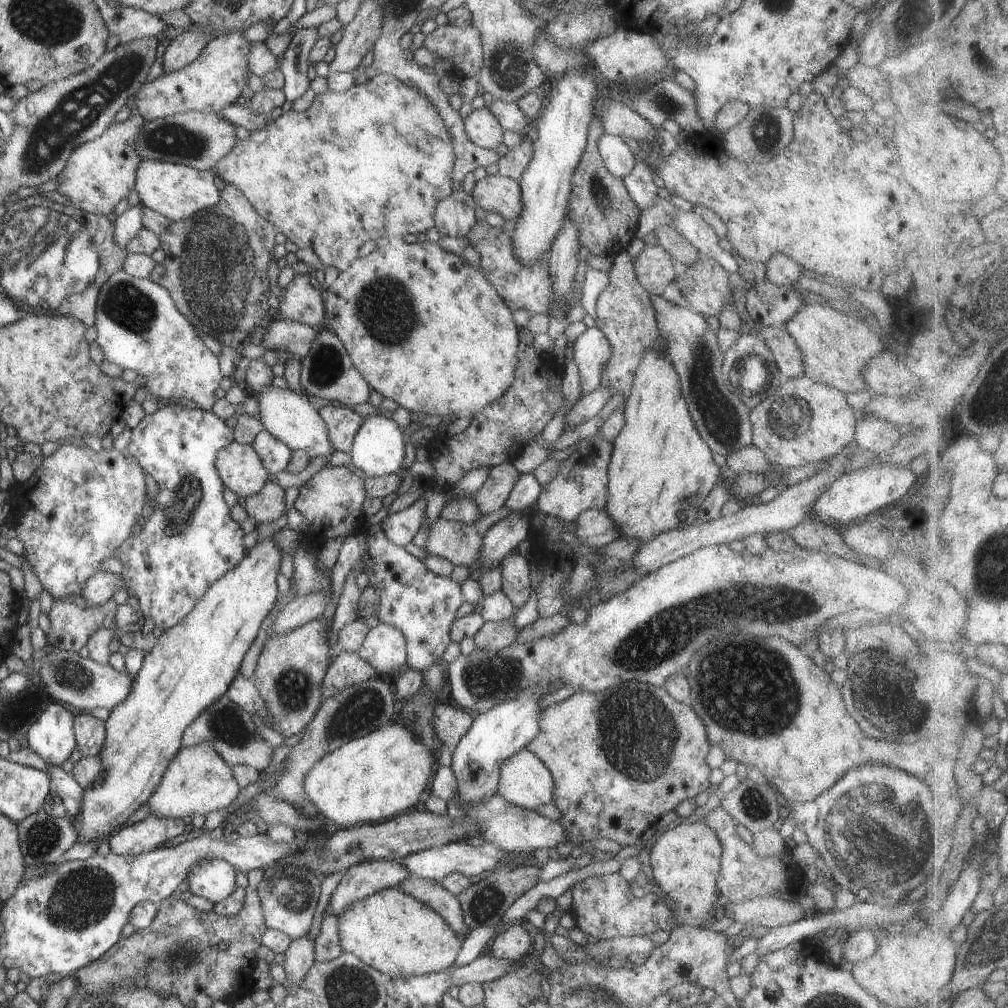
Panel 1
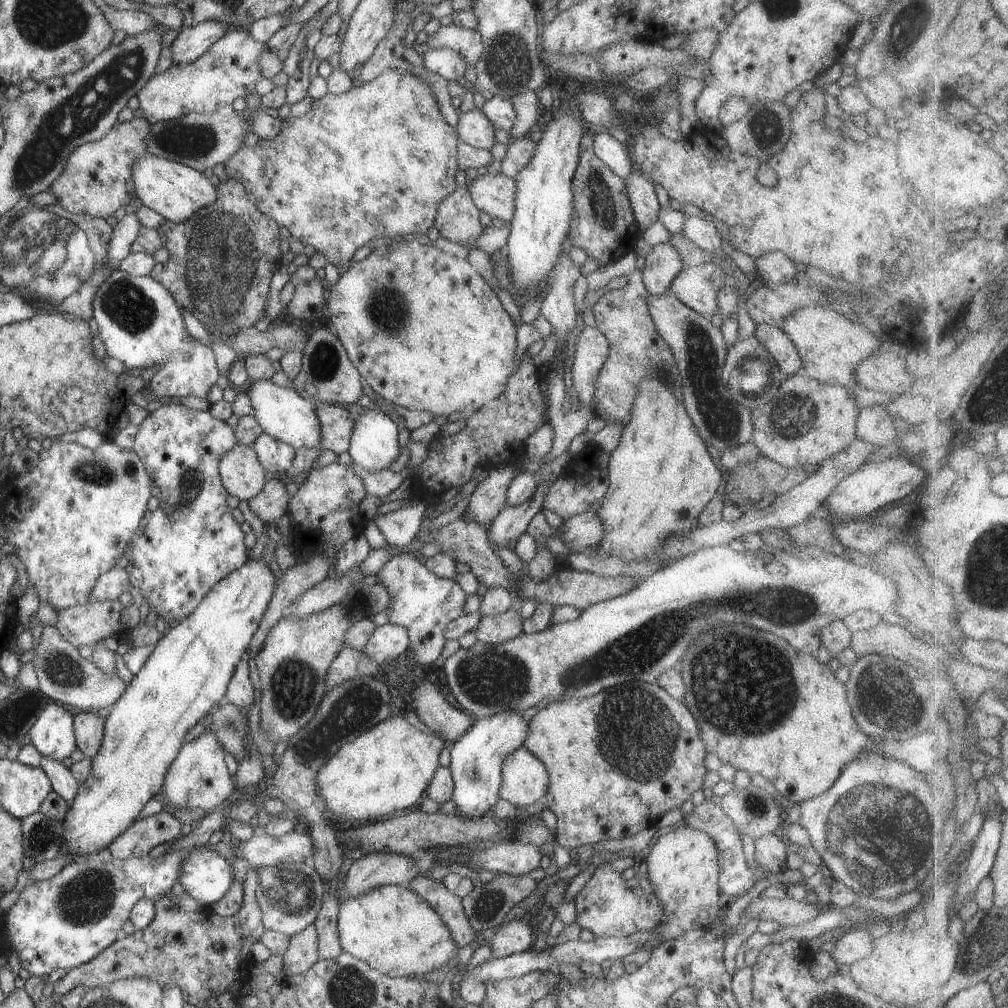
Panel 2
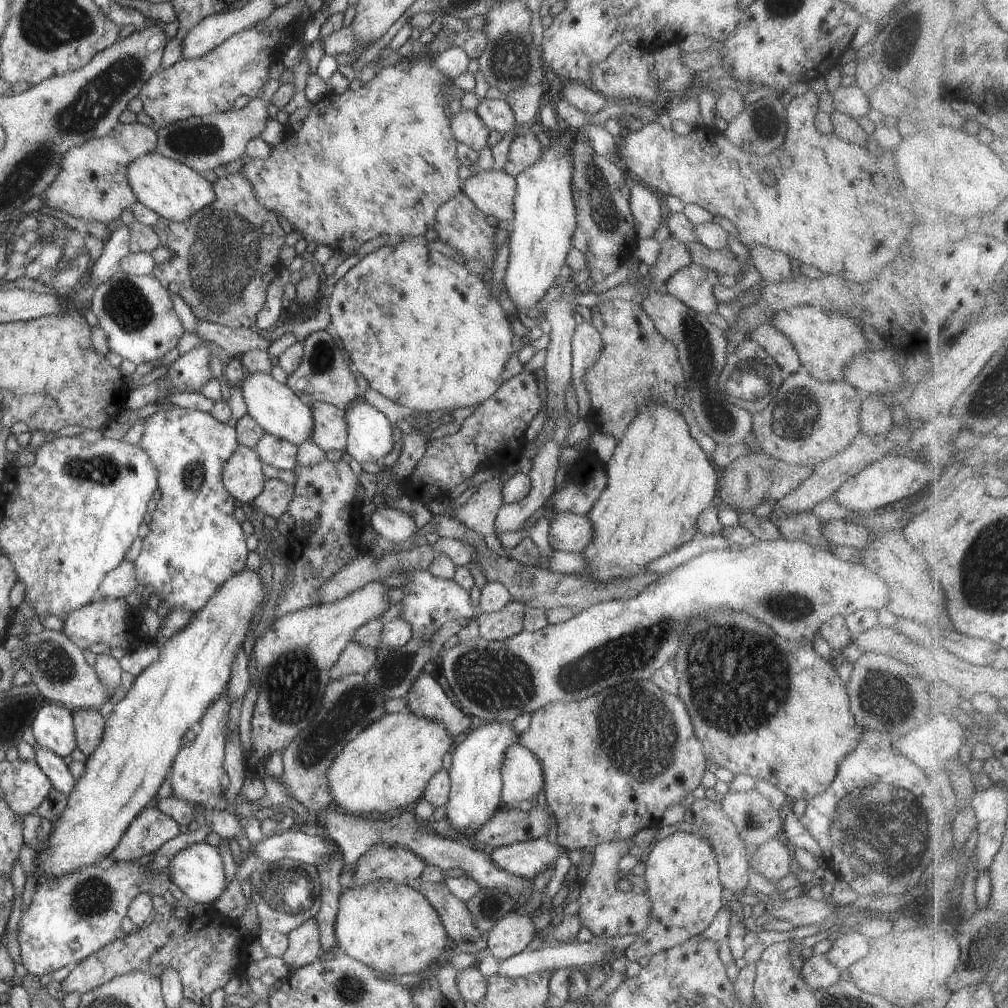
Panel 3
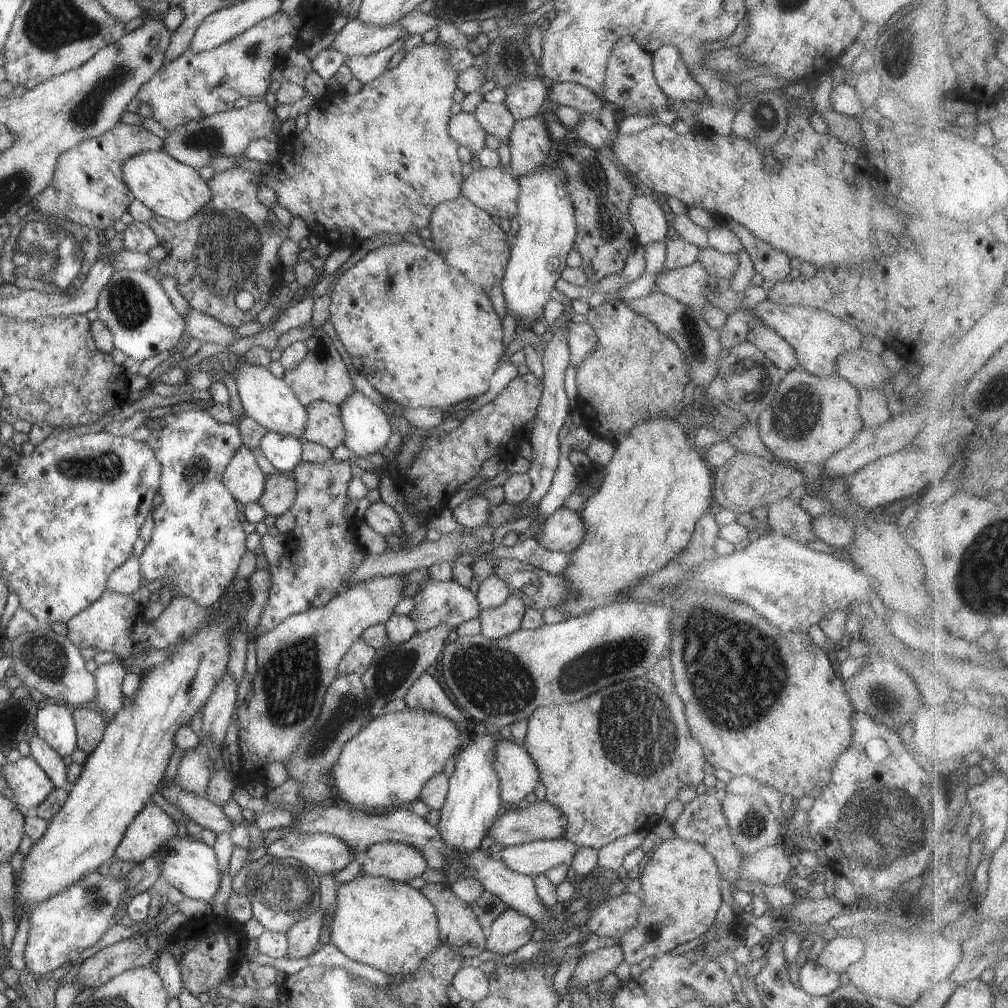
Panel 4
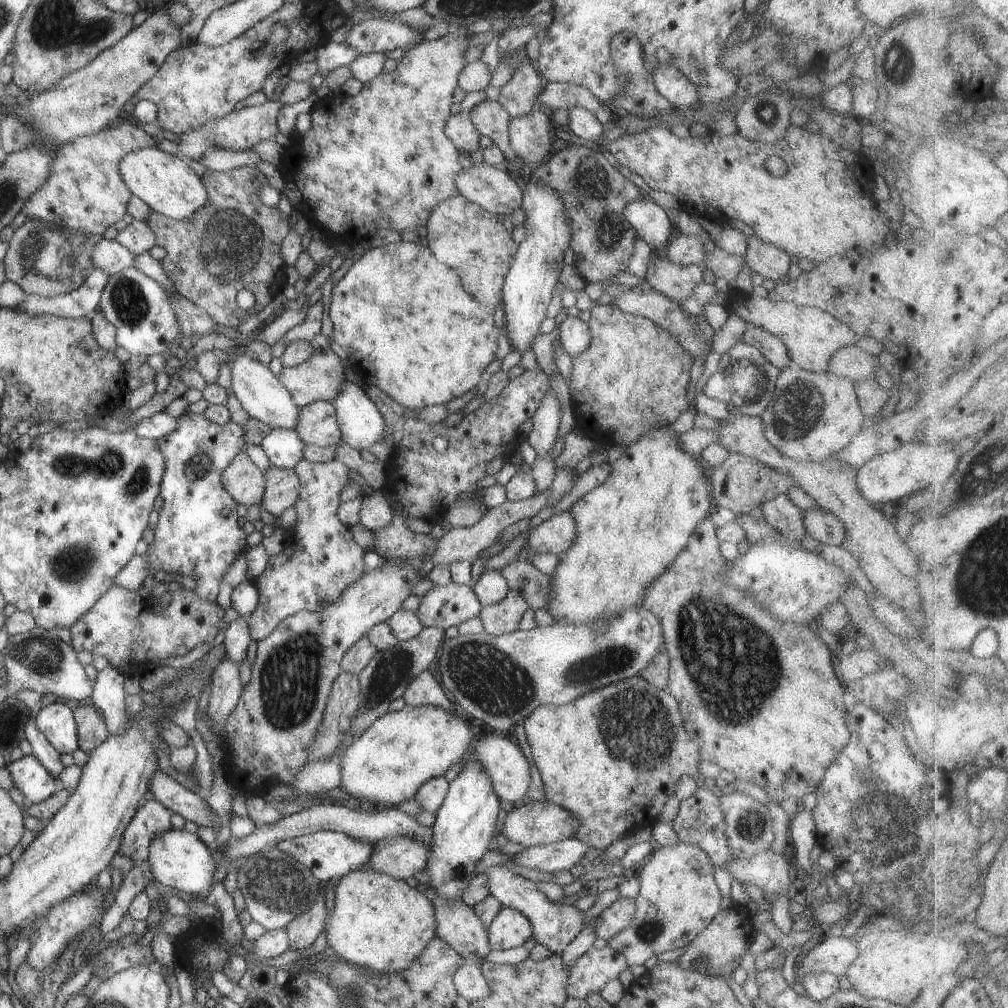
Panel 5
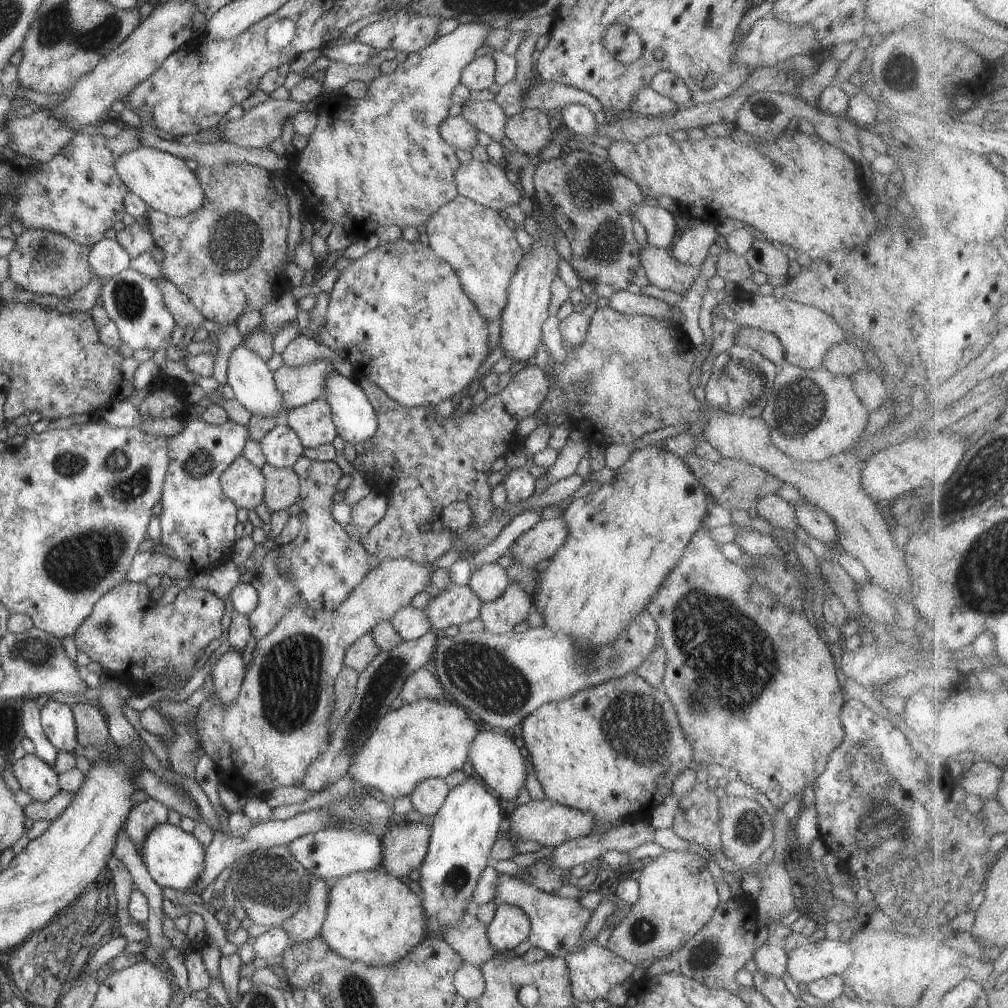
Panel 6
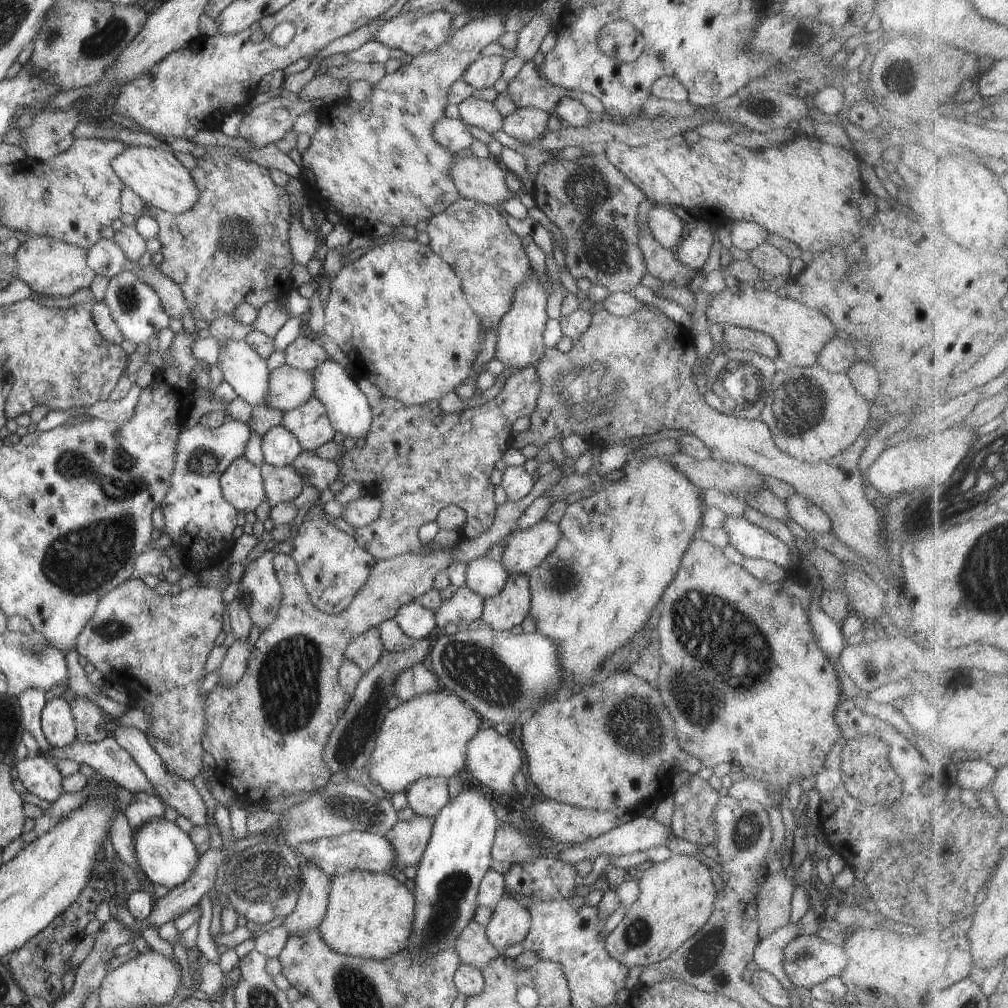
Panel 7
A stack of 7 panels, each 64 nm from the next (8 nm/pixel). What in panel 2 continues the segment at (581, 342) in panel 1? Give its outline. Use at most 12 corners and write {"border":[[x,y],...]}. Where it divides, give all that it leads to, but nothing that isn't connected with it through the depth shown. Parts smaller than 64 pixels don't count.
{"border":[[585,326],[574,338],[570,369],[579,404],[591,404],[608,342]]}

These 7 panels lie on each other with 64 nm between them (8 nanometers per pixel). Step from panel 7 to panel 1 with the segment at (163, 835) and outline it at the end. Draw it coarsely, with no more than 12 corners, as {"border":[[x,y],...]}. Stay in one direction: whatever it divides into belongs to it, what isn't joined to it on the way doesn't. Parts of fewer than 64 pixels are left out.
{"border":[[207,858],[185,879],[191,894],[215,904],[235,890],[234,867]]}

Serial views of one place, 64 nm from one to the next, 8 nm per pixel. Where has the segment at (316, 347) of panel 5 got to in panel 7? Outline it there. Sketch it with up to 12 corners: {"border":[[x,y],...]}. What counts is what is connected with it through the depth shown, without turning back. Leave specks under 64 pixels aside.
{"border":[[311,370],[268,372],[267,407],[289,410],[313,397]]}

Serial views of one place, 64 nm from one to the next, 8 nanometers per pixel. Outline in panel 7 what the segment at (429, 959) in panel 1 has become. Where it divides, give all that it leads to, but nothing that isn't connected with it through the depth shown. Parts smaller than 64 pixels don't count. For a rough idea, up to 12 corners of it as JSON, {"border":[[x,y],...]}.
{"border":[[393,874],[330,876],[317,930],[339,954],[405,946],[413,895]]}

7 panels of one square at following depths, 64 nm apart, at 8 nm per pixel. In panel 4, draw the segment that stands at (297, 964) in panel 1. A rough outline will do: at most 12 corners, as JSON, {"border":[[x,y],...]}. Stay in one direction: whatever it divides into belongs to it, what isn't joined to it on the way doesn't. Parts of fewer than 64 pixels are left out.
{"border":[[321,906],[285,930],[286,957],[305,958],[318,948]]}

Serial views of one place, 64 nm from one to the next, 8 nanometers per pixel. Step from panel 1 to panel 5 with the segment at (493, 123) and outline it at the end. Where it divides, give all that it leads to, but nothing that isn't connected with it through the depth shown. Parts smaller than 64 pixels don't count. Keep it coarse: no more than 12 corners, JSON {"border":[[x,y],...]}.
{"border":[[468,113],[449,115],[443,134],[458,151],[479,150],[480,132]]}

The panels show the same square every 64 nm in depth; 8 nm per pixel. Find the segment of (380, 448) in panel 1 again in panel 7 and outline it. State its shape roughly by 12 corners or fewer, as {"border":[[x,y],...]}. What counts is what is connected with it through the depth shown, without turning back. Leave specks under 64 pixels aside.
{"border":[[331,358],[311,372],[333,430],[364,437],[371,409],[355,377]]}

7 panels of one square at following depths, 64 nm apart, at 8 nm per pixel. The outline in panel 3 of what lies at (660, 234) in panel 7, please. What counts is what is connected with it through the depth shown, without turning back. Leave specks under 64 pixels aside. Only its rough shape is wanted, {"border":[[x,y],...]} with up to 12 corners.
{"border":[[630,182],[628,203],[636,238],[661,223],[655,192]]}

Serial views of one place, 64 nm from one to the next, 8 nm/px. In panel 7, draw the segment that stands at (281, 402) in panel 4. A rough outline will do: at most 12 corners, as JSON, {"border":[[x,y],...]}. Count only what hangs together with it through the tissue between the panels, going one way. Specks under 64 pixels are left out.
{"border":[[243,340],[218,342],[223,380],[249,406],[267,407],[266,359]]}

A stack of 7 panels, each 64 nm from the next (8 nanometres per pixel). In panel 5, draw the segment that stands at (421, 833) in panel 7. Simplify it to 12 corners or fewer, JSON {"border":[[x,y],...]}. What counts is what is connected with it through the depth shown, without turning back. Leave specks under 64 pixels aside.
{"border":[[383,838],[371,848],[371,871],[407,880],[425,869],[423,842]]}

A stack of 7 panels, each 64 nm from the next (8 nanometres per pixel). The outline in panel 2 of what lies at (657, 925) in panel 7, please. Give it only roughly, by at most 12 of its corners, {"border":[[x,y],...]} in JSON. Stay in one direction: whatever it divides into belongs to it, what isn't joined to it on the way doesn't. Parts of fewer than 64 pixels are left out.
{"border":[[684,826],[646,857],[664,922],[649,952],[708,929],[725,901],[717,848]]}

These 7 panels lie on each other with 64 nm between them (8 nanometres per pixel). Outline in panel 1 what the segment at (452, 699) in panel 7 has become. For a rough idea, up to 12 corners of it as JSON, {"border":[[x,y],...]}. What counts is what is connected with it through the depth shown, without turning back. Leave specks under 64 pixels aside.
{"border":[[394,719],[323,755],[303,794],[344,827],[405,813],[436,767]]}

